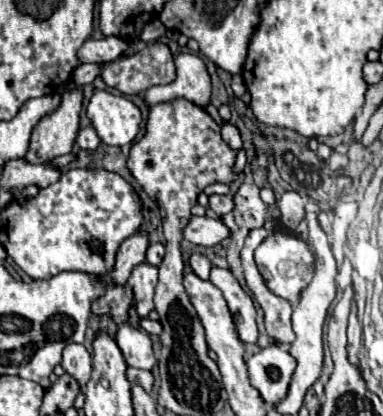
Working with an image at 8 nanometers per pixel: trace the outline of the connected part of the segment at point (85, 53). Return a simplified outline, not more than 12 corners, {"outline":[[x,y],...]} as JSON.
{"outline":[[122,37],[88,39],[80,63],[108,63],[130,43]]}

